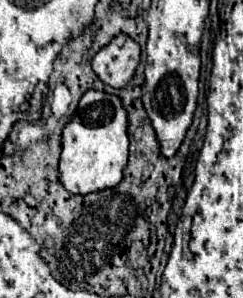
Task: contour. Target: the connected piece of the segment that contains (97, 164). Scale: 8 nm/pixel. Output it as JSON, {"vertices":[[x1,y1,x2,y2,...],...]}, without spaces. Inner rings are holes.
{"vertices":[[88,90,72,122,62,132,60,182,72,194,90,194,118,186,128,162,128,144,128,114,122,100,116,94]]}

